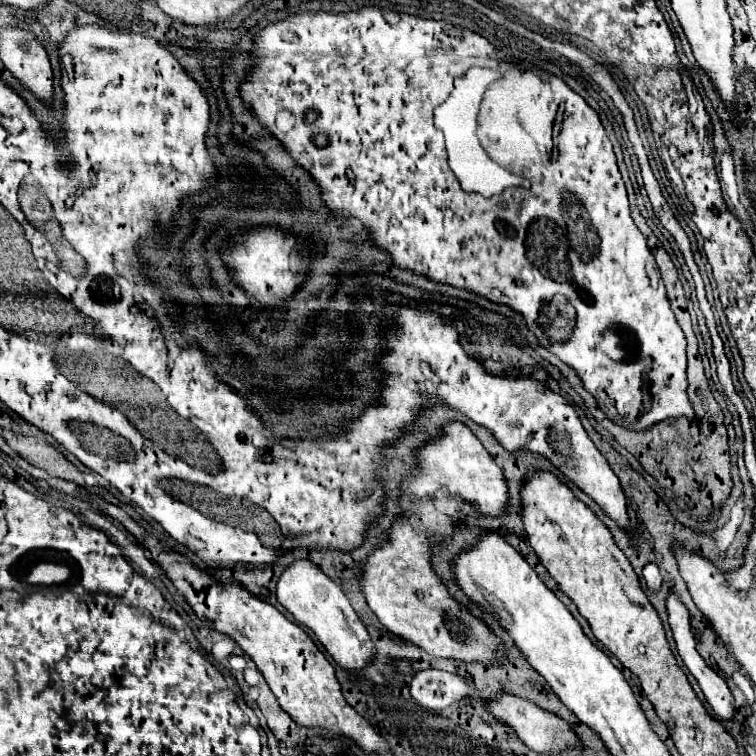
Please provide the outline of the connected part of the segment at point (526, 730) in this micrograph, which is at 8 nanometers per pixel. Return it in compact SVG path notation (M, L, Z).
M499 693L491 703L489 703L489 711L499 719L503 721L505 725L509 725L513 729L513 733L533 751L537 753L559 753L563 749L571 749L571 747L577 747L577 737L575 733L571 731L571 727L559 719L557 715L551 715L549 711L543 711L541 707L529 703L527 699L521 699L521 697L515 697L515 695L505 695L505 693Z

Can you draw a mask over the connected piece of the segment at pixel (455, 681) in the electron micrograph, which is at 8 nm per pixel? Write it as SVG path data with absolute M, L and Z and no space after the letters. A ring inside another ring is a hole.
M425 669L415 673L411 681L413 699L427 709L445 709L469 693L471 687L459 675L447 671Z

